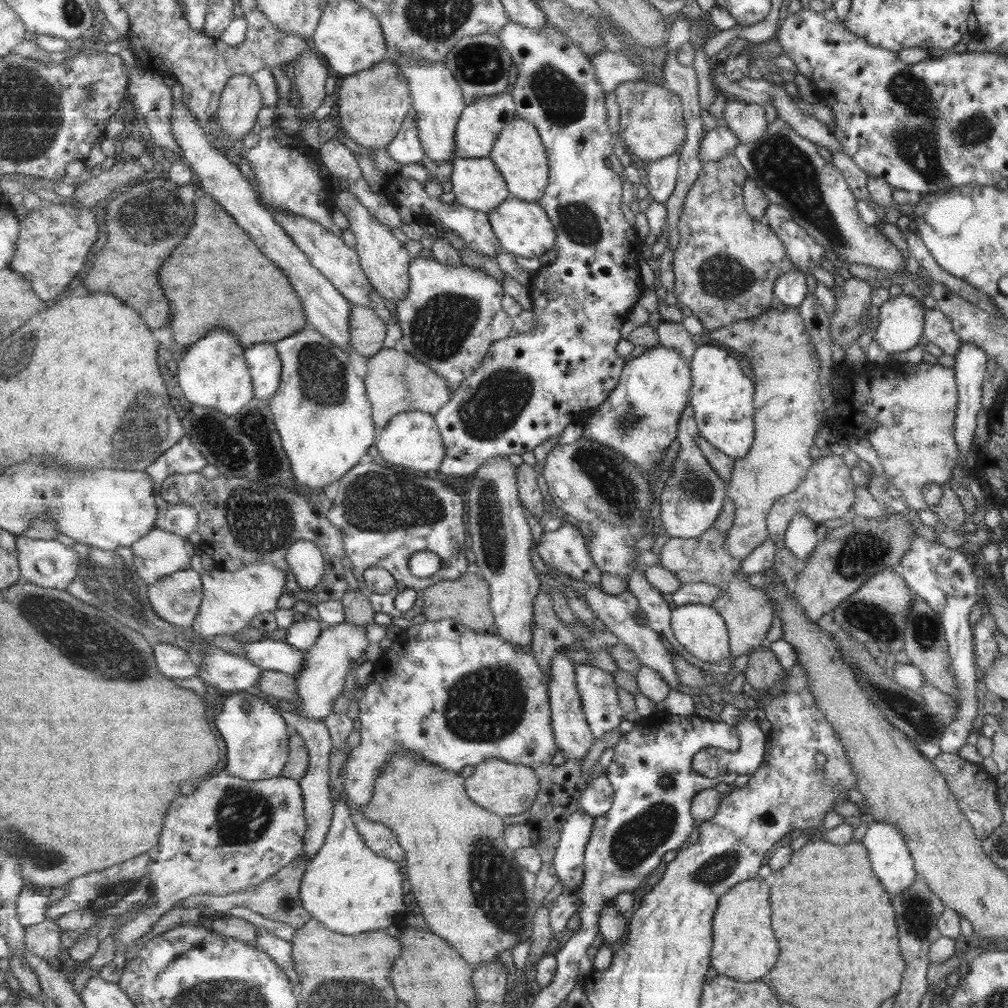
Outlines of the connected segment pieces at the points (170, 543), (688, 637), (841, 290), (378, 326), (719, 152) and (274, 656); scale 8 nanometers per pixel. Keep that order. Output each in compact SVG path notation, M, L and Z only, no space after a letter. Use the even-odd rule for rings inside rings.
M157 524L154 530L149 531L141 540L138 540L132 549L138 573L148 586L158 584L159 580L174 572L191 569L191 562L195 556L193 544L188 539L169 532L167 529L159 528Z
M677 606L672 613L672 630L676 640L699 661L717 664L729 658L726 622L711 606Z
M855 277L845 279L841 286L833 286L835 310L829 321L829 338L841 350L845 350L850 342L867 330L859 323L863 314L871 311L870 287L863 280Z
M354 305L350 316L350 338L354 352L366 358L377 355L386 343L387 325L372 308Z
M717 126L709 131L703 130L697 156L701 162L719 163L733 155L736 147L737 138L731 130L727 126Z
M263 638L257 642L245 642L245 658L265 670L277 670L297 676L305 666L305 653L289 646L287 641Z

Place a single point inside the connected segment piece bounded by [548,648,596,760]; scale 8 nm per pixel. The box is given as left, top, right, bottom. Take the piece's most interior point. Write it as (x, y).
(572, 731)

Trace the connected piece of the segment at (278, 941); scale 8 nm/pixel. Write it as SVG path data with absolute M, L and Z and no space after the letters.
M261 928L258 933L258 946L266 952L281 968L287 976L291 976L293 984L299 984L299 973L295 968L295 959L292 955L293 945L291 940L283 940L279 936Z

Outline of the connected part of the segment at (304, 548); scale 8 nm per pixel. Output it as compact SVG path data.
M294 542L287 549L286 559L297 583L303 589L319 587L325 570L324 554L314 542Z

